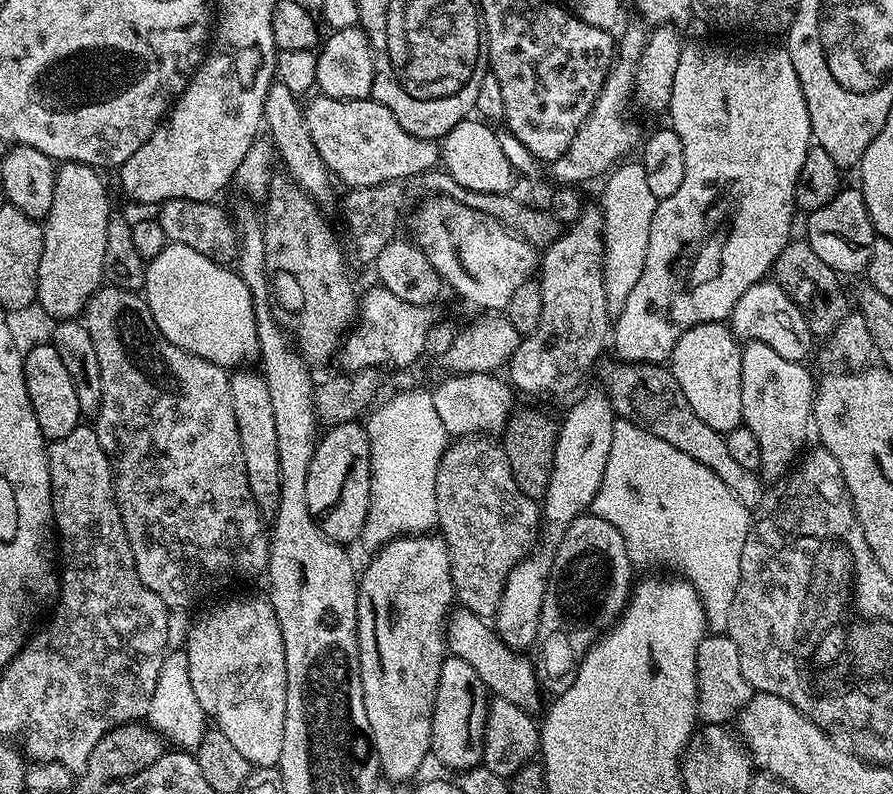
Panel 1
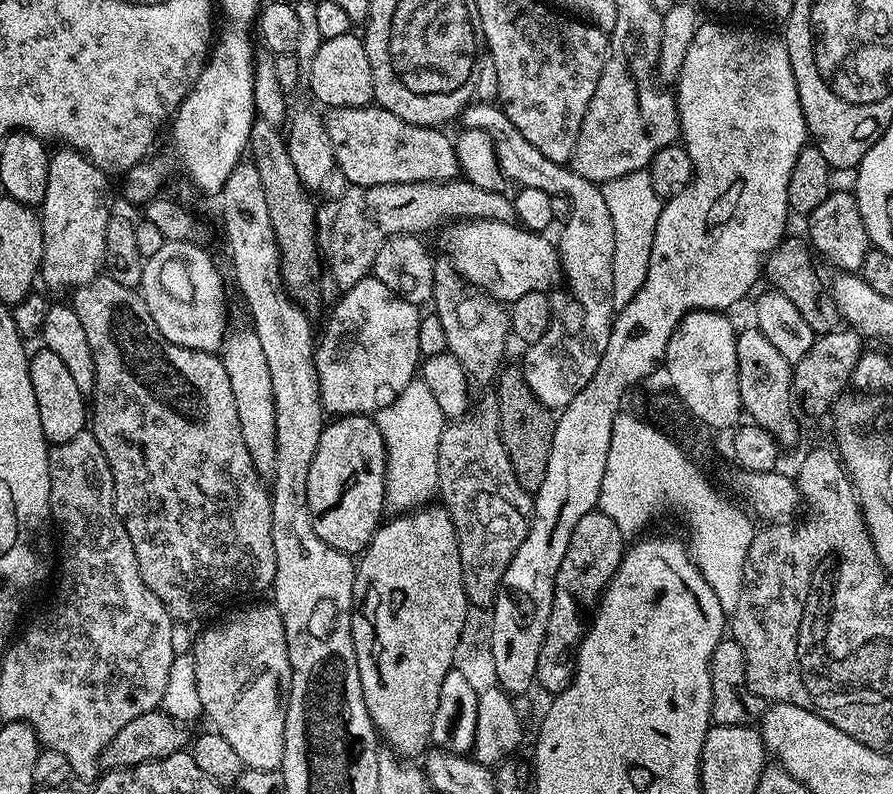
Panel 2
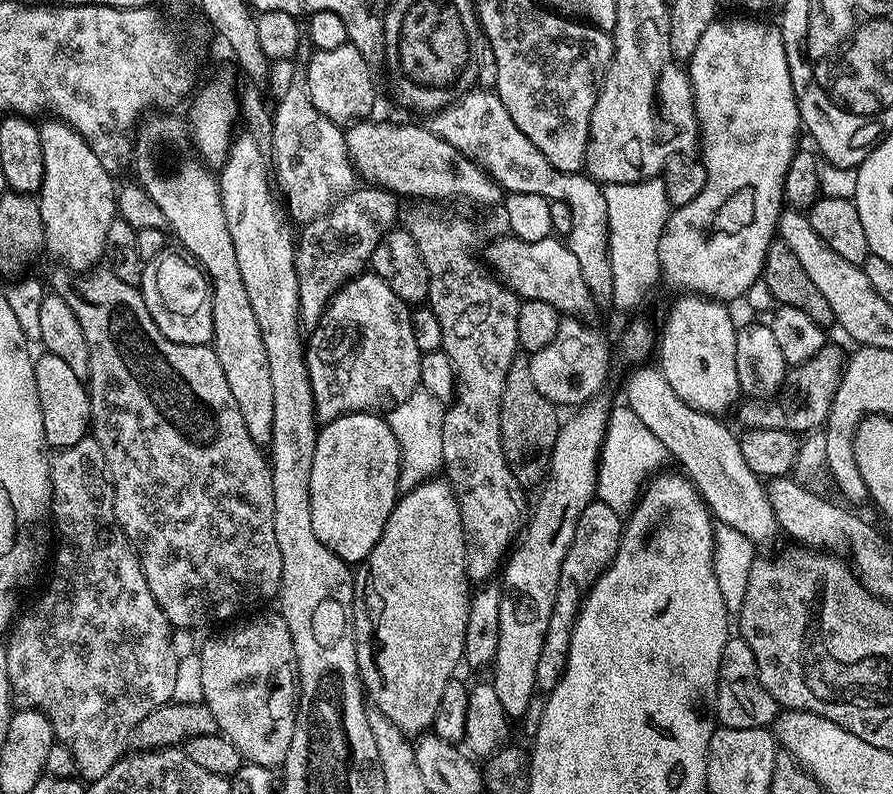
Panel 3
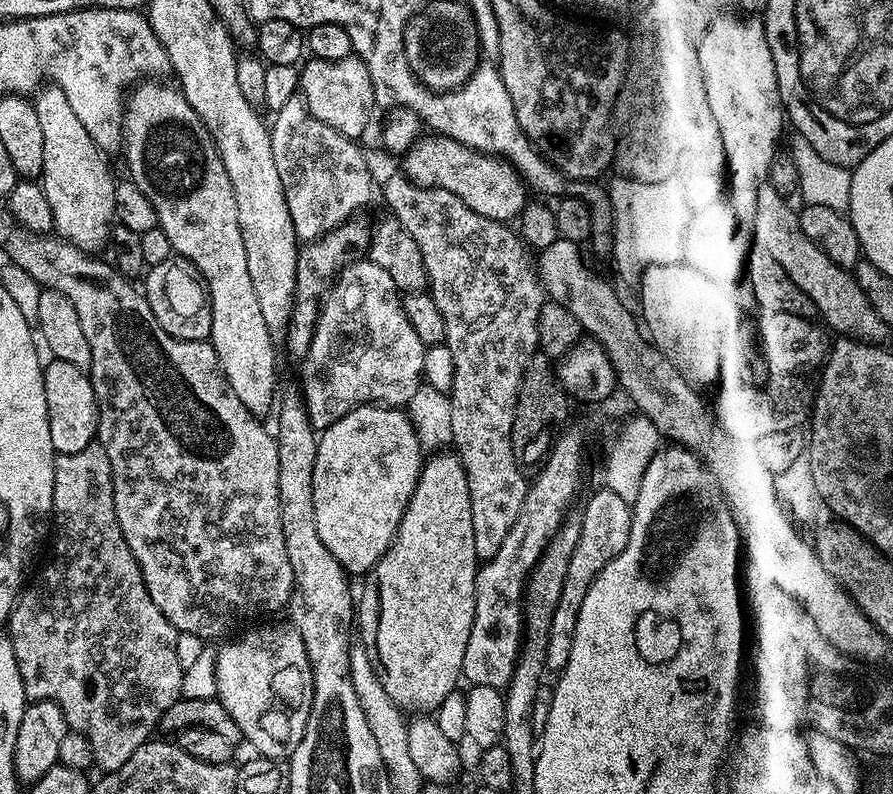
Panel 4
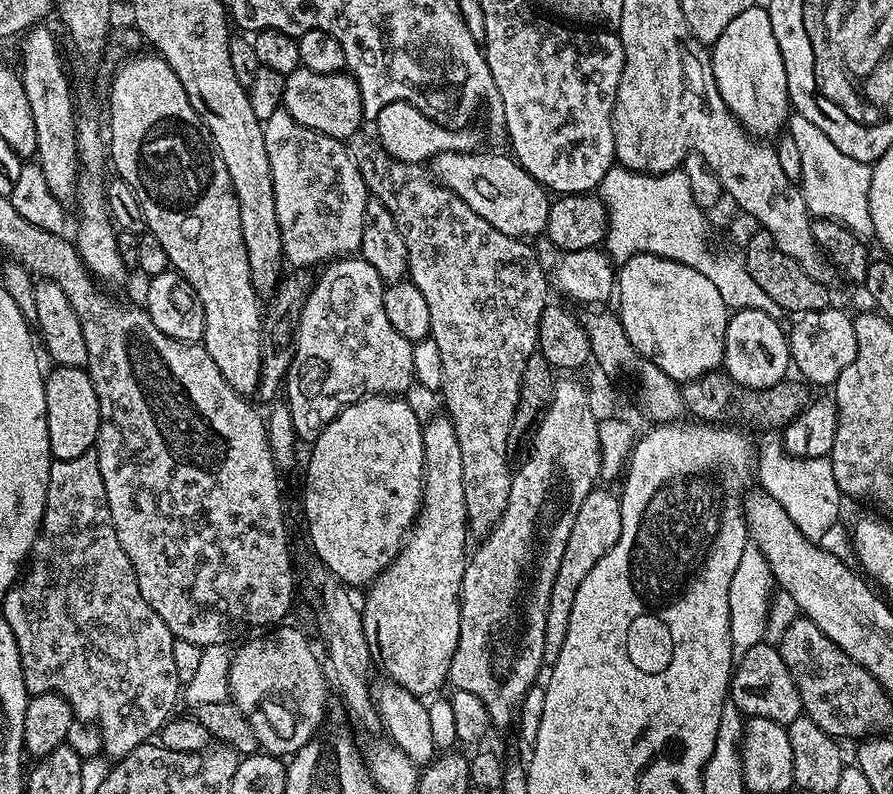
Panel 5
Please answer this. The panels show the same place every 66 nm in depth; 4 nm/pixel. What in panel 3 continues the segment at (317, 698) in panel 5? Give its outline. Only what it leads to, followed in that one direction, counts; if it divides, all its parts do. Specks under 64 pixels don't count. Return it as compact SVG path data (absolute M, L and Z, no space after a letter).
M279 614L256 616L253 620L206 641L205 644L203 641L198 655L202 662L203 703L208 705L210 714L214 714L220 732L231 740L245 761L267 768L283 765L290 750L290 738L294 734L298 703L294 642L290 638L290 630L284 617Z

